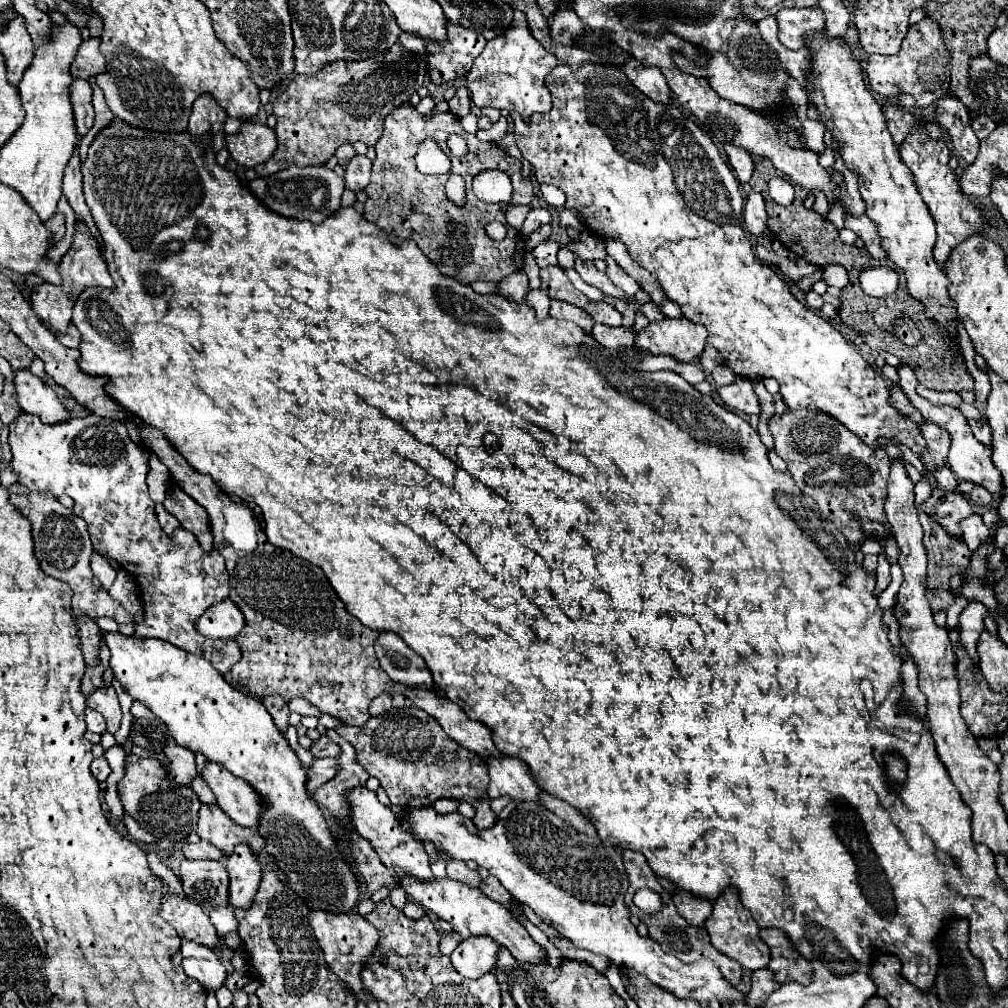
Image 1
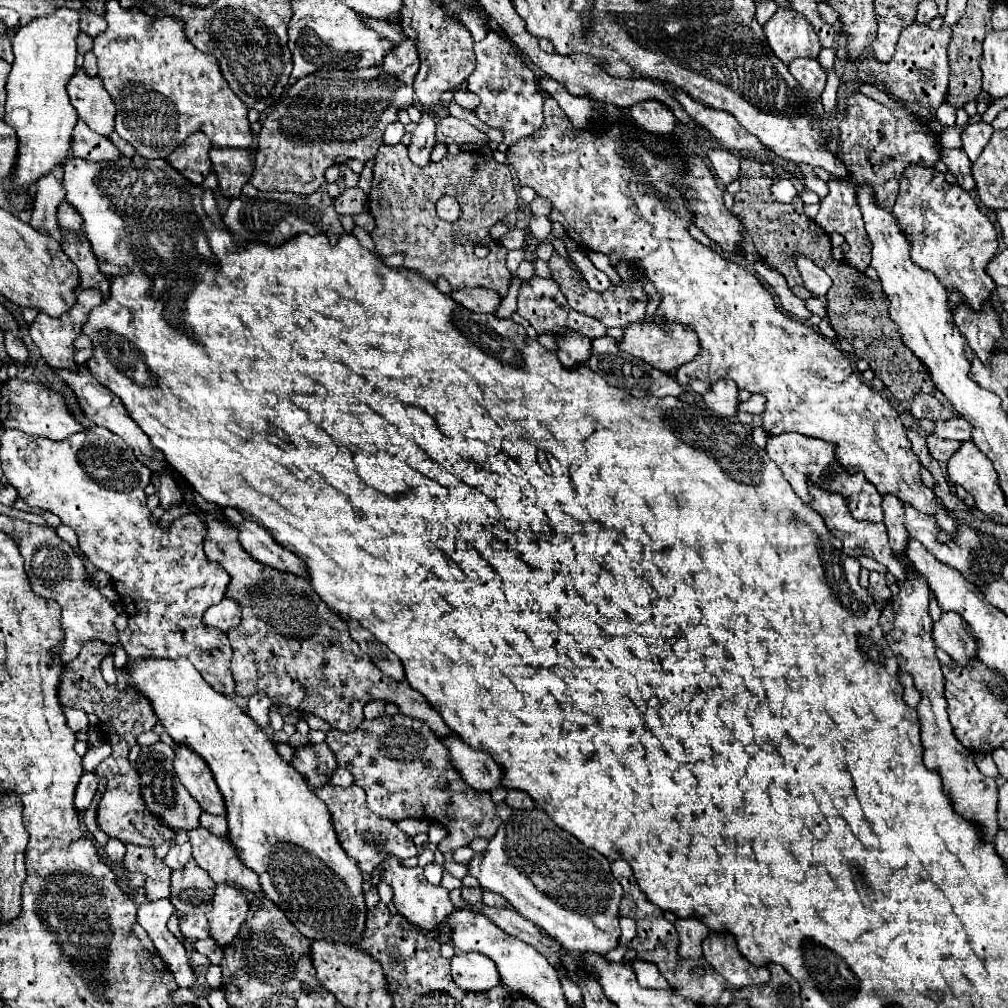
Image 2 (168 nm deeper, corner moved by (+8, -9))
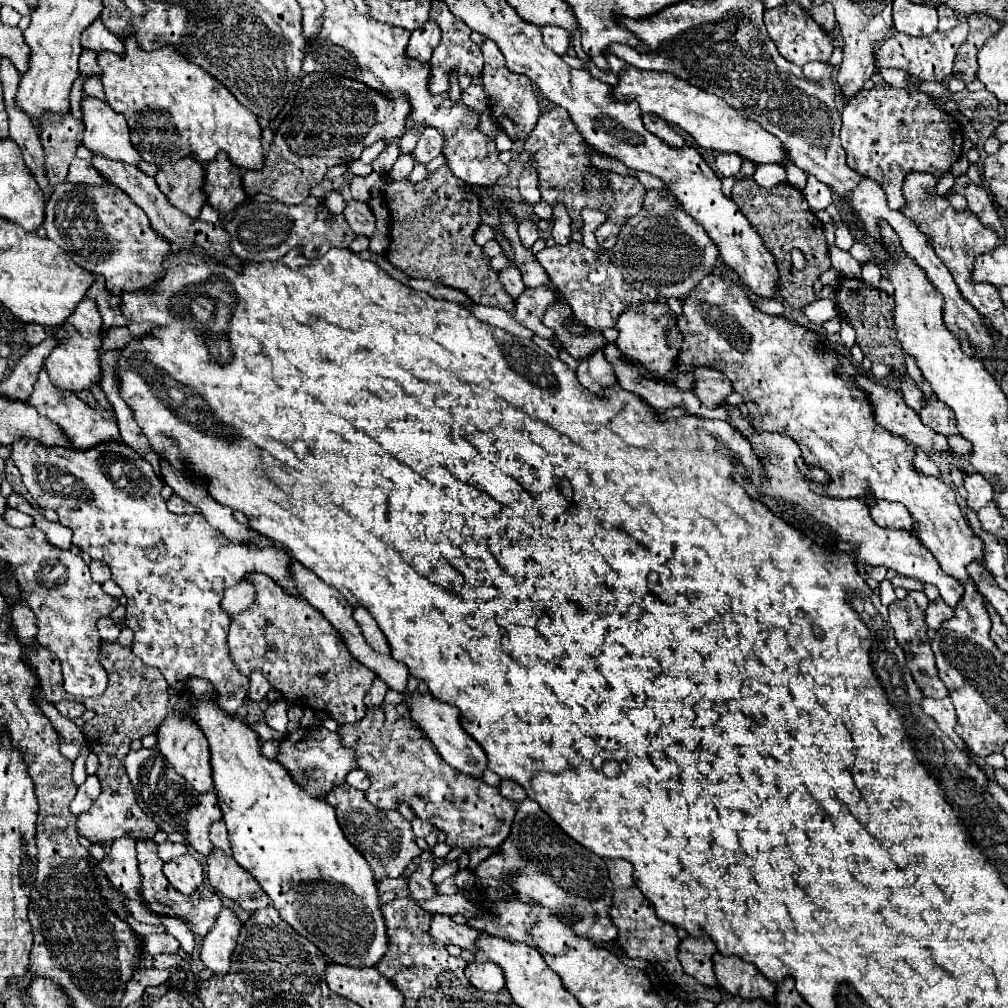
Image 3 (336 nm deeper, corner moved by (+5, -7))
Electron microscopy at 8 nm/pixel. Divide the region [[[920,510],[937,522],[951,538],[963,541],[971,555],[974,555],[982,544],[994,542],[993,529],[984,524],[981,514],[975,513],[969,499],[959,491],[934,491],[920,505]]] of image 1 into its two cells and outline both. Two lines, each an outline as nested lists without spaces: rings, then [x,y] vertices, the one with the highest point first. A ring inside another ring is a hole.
[[[934,491],[920,505],[920,510],[930,516],[932,521],[937,522],[951,538],[958,539],[958,541],[963,541],[960,522],[975,513],[969,499],[959,491],[948,493]]]
[[[973,513],[960,522],[963,542],[968,546],[971,555],[974,555],[982,544],[992,544],[995,539],[993,529],[984,524],[981,514]]]

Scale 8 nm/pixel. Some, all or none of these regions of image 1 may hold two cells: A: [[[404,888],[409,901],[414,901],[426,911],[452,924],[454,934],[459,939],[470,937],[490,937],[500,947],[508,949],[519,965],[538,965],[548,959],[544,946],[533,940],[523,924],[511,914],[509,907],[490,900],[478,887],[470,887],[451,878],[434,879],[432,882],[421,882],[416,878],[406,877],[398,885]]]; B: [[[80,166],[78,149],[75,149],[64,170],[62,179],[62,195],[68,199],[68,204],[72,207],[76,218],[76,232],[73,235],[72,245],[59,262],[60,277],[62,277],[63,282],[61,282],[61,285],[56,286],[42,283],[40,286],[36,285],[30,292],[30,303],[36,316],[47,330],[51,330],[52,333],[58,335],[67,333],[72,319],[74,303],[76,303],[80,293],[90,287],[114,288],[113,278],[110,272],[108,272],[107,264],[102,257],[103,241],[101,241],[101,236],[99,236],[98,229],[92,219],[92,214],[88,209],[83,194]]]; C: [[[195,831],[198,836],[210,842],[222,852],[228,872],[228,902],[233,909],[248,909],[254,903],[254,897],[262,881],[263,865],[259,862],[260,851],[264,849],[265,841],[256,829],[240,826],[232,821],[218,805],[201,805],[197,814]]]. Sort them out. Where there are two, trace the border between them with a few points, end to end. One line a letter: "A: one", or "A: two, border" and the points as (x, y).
A: one
B: two, border (76, 223), (82, 223), (87, 227), (87, 230), (96, 239), (98, 248), (101, 251)
C: two, border (256, 855), (241, 842), (224, 858)

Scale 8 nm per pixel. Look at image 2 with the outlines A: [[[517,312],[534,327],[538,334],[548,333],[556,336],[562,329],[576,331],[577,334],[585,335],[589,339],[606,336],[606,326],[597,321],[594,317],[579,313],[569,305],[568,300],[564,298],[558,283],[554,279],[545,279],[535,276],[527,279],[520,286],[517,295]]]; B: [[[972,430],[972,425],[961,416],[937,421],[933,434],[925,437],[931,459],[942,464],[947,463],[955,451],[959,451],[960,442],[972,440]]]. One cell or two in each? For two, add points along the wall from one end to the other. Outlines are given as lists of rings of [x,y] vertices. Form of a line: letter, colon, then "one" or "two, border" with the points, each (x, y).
A: one
B: two, border (932, 434), (946, 438), (959, 442)

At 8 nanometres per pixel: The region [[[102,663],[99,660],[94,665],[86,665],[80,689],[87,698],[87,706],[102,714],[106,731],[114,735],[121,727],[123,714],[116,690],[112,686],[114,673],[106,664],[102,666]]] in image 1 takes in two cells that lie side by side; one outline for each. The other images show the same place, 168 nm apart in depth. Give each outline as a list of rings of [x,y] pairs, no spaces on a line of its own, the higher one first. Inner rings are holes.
[[[99,660],[94,665],[86,665],[80,689],[87,700],[95,690],[99,690],[99,688],[104,688],[105,686],[103,675],[106,669],[106,664],[102,666],[102,663],[102,660]]]
[[[106,666],[103,680],[105,682],[104,688],[95,690],[87,700],[87,706],[102,714],[106,722],[106,731],[110,734],[115,734],[122,722],[122,712],[120,702],[118,702],[118,696],[114,686],[112,686],[112,680],[114,680],[114,673],[111,668]]]

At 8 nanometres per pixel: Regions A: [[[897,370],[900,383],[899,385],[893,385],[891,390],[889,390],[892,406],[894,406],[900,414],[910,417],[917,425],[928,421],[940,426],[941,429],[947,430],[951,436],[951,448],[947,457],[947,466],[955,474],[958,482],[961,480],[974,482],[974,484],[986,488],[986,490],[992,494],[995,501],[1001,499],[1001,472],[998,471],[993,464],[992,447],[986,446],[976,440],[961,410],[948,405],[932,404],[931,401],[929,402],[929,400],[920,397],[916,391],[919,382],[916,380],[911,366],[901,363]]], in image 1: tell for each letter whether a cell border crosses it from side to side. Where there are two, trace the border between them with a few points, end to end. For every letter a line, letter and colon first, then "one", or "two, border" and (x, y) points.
A: two, border (899, 385), (911, 405), (926, 420)

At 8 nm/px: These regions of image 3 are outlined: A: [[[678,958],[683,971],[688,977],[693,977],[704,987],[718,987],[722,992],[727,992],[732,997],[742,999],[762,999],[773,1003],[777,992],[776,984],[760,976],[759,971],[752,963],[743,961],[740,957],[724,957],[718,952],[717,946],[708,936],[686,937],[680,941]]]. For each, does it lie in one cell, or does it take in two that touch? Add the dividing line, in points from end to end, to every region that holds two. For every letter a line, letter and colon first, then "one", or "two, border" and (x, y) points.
A: two, border (718, 952), (711, 958), (718, 986)

